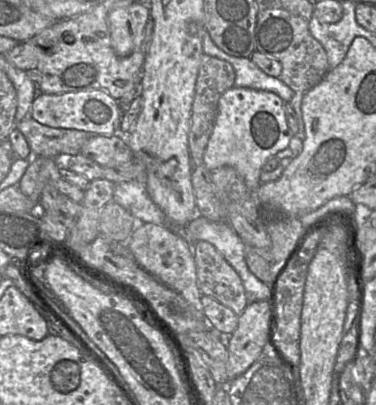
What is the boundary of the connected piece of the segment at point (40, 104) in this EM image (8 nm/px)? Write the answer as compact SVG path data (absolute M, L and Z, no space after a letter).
M91 89L62 94L42 94L32 104L30 117L37 122L62 129L76 129L96 135L112 136L118 130L121 108L118 100L100 89Z

